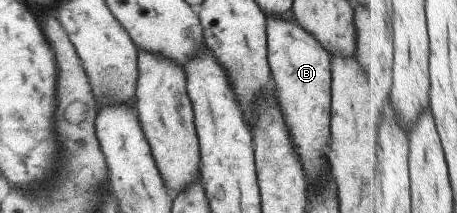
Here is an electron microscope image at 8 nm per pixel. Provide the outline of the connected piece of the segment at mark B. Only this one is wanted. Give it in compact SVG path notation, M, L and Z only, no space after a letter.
M292 16L290 17L265 17L265 40L267 45L267 62L273 81L273 94L282 115L284 125L290 129L290 135L296 145L296 153L300 157L300 163L304 165L304 173L314 181L320 177L320 171L324 169L322 149L328 141L328 109L330 109L330 77L328 77L328 53L314 41L310 33L306 33Z

